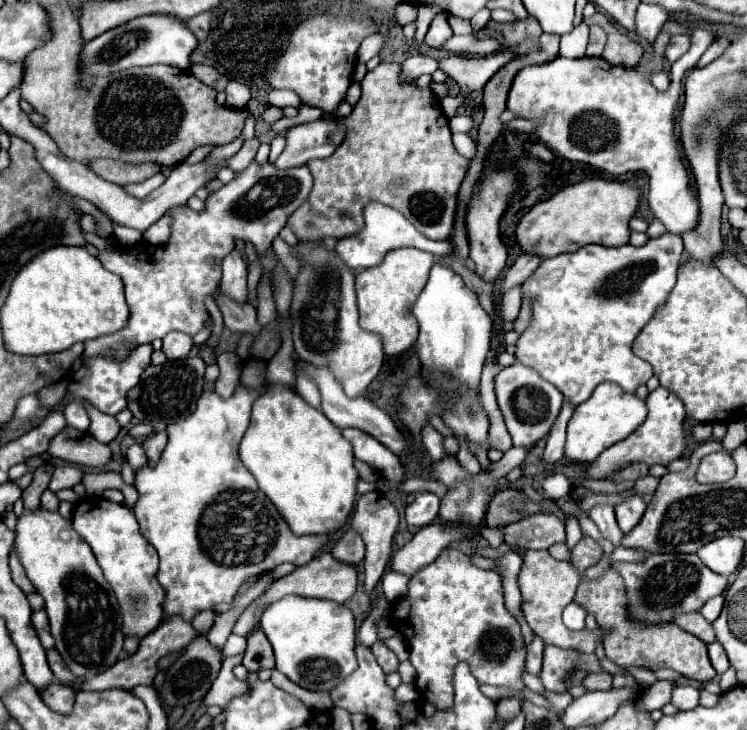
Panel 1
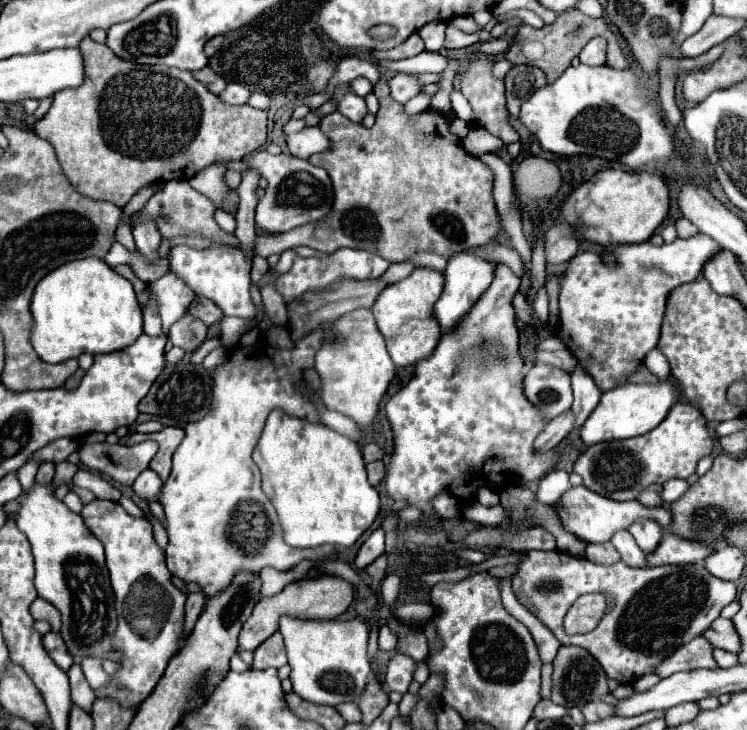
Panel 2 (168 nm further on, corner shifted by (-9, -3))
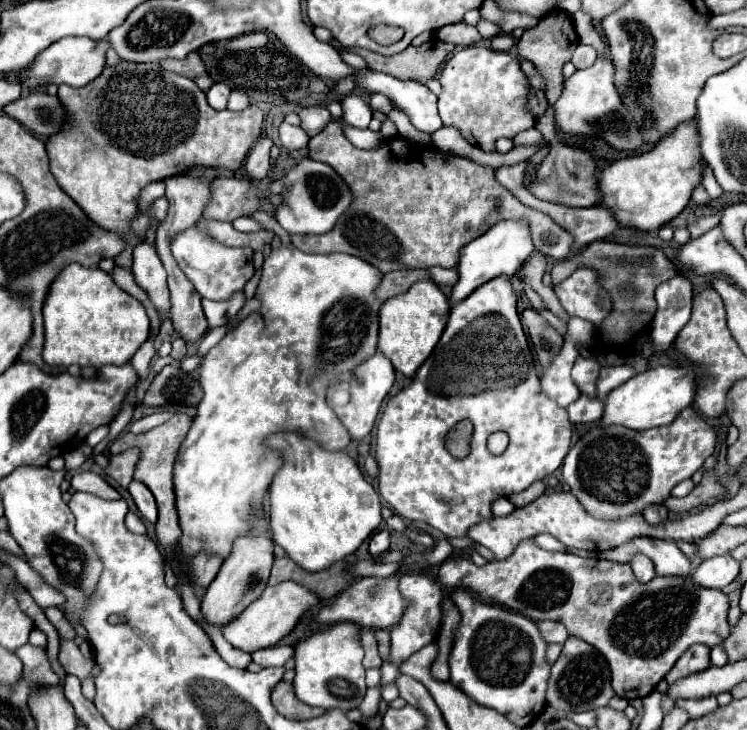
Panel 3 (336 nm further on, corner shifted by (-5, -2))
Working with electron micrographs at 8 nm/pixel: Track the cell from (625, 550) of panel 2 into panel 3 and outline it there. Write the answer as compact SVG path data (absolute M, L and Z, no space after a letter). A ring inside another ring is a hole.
M637 555L637 557L633 559L631 567L633 567L633 573L635 573L637 581L641 581L641 583L649 583L649 581L655 577L655 567L653 567L653 563L651 563L647 557L643 557L643 555Z

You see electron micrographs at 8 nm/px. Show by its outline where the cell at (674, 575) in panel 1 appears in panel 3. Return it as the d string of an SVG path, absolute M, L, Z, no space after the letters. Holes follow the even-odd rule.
M533 539L519 543L515 553L505 561L491 561L477 567L471 559L447 559L439 569L439 581L447 589L467 589L477 593L483 601L493 601L533 621L561 621L567 625L569 635L581 637L599 649L611 667L611 685L623 699L643 699L655 691L657 683L673 669L675 661L691 645L721 645L731 625L727 621L729 601L719 589L697 589L689 577L655 577L641 585L635 581L631 565L621 565L597 557L579 557L575 553L553 553L541 549Z

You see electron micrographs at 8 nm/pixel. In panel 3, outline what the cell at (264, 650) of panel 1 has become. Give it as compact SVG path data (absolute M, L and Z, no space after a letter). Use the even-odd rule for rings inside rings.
M275 645L275 647L265 647L257 649L253 653L253 661L259 663L261 667L281 667L287 663L287 659L293 655L293 647L287 645Z

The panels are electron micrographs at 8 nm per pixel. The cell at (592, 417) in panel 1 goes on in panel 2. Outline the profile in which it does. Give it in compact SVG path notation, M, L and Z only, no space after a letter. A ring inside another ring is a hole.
M627 382L625 386L617 386L609 392L603 392L599 406L581 426L581 442L585 446L593 446L597 442L625 440L625 438L647 434L667 416L673 402L677 402L677 390L671 382L657 382L657 384L629 384Z

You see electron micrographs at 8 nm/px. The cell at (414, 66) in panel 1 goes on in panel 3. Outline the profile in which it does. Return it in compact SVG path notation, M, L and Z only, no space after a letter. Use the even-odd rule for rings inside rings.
M371 95L369 107L371 107L371 109L377 109L377 111L381 111L381 113L385 113L385 115L393 109L393 105L389 103L389 99L383 97L383 95Z

